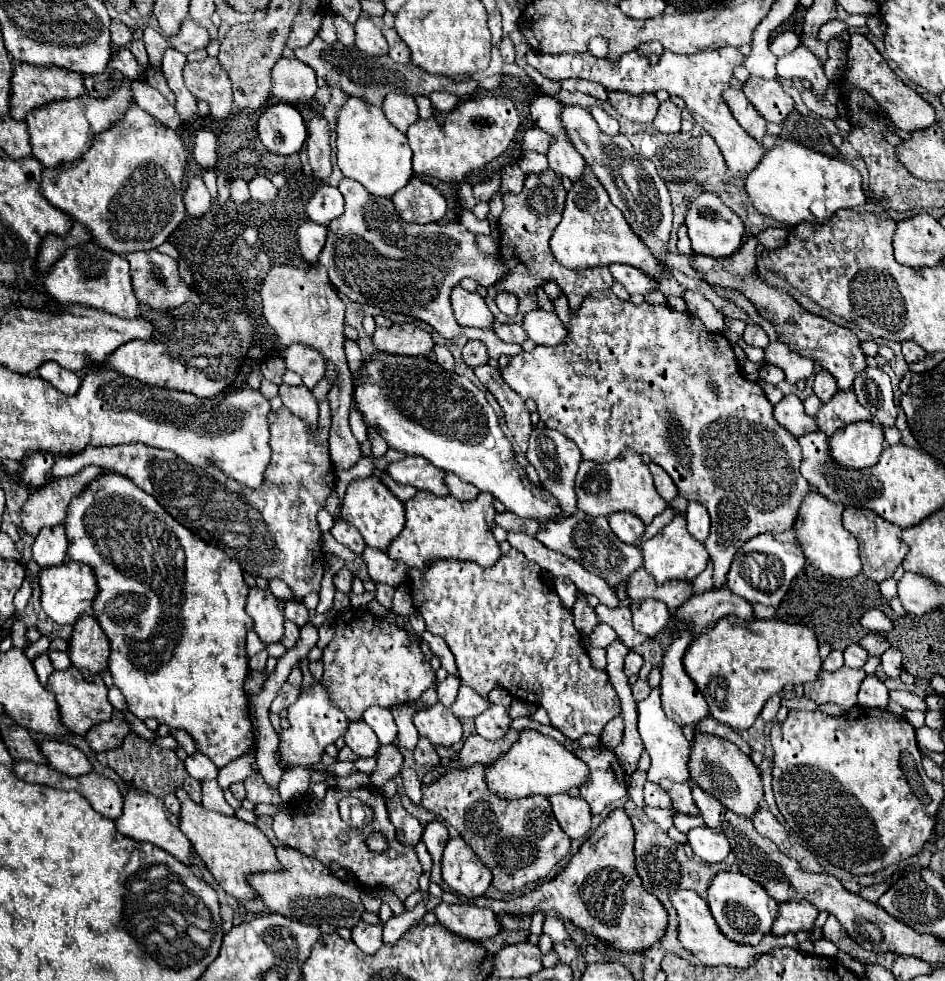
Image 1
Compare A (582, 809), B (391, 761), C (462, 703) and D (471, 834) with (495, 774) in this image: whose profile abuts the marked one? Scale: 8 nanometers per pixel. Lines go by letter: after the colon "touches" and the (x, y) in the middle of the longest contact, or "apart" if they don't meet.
A: touches (557, 794)
B: apart
C: apart
D: touches (504, 797)

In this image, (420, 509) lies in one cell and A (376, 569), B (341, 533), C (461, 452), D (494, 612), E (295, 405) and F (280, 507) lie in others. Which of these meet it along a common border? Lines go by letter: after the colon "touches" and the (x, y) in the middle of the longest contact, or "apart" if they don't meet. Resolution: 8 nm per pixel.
A: touches (397, 559)
B: apart
C: touches (488, 493)
D: touches (455, 559)
E: apart
F: apart

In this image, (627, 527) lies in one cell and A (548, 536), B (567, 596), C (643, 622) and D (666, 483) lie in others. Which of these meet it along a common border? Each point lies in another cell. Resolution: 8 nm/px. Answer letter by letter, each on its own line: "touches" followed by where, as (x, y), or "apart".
A: touches (617, 535)
B: apart
C: apart
D: apart

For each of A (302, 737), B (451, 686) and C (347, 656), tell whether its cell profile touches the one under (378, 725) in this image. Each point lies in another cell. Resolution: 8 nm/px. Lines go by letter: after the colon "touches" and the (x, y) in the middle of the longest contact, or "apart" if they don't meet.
A: apart
B: apart
C: touches (373, 706)

